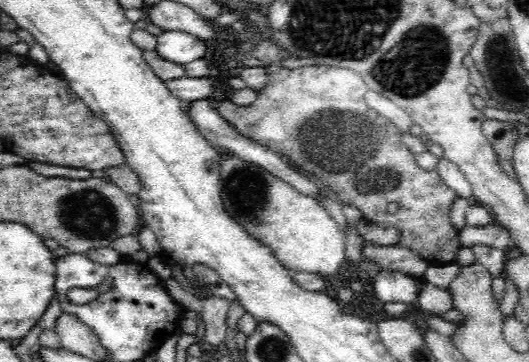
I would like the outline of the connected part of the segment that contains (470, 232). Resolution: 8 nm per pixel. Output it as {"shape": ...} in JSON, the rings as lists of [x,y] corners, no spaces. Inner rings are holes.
{"shape":[[[497,222],[482,227],[465,225],[459,230],[459,240],[463,247],[469,248],[475,244],[483,244],[504,251],[513,244],[511,233]]]}

